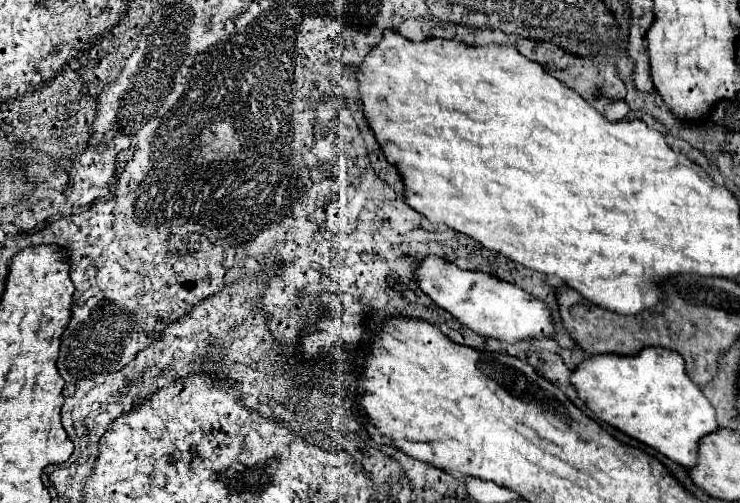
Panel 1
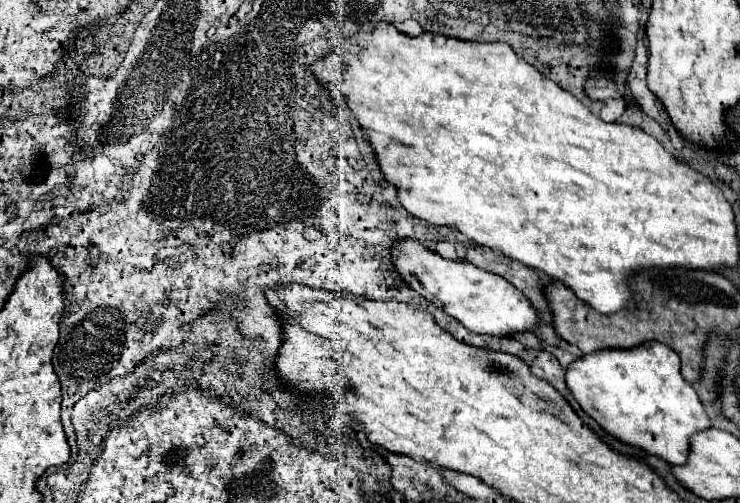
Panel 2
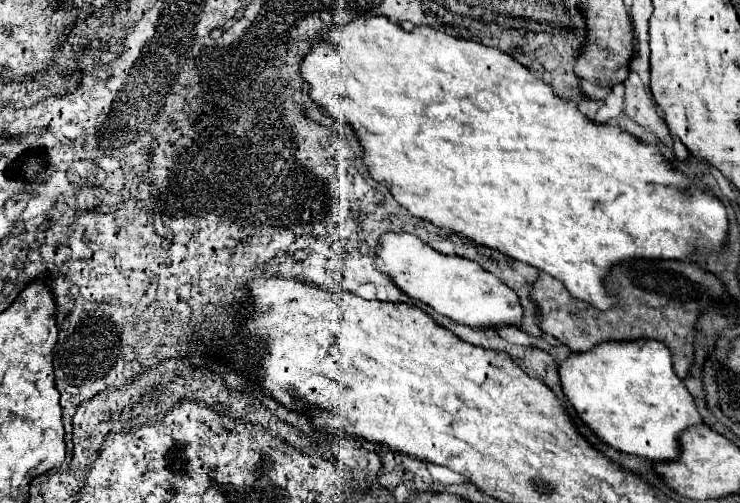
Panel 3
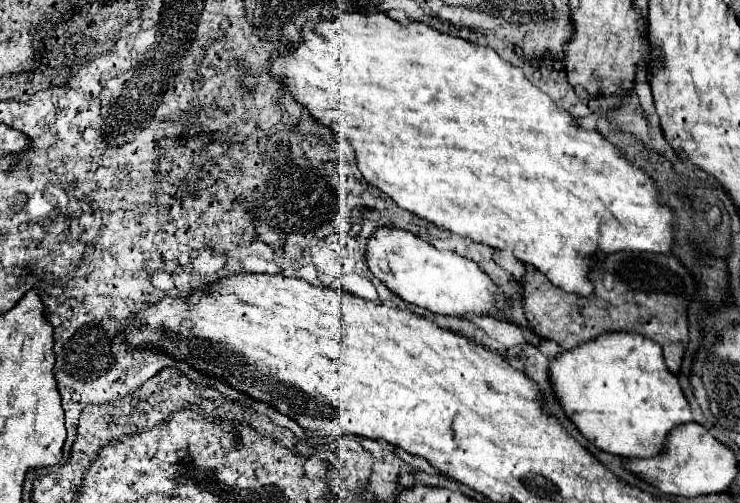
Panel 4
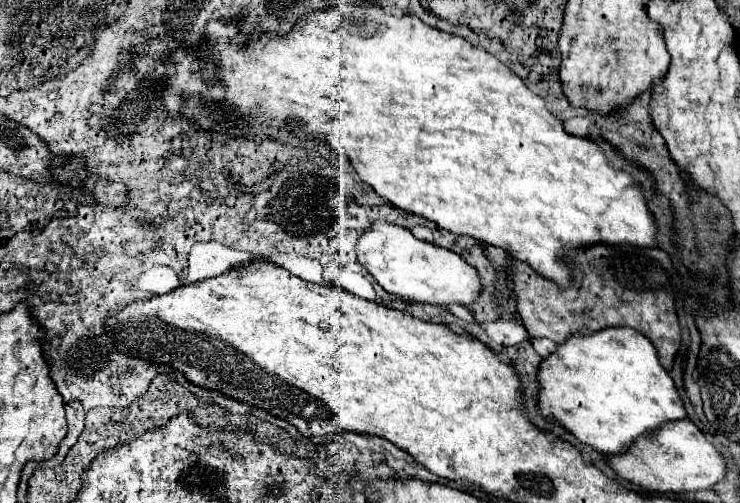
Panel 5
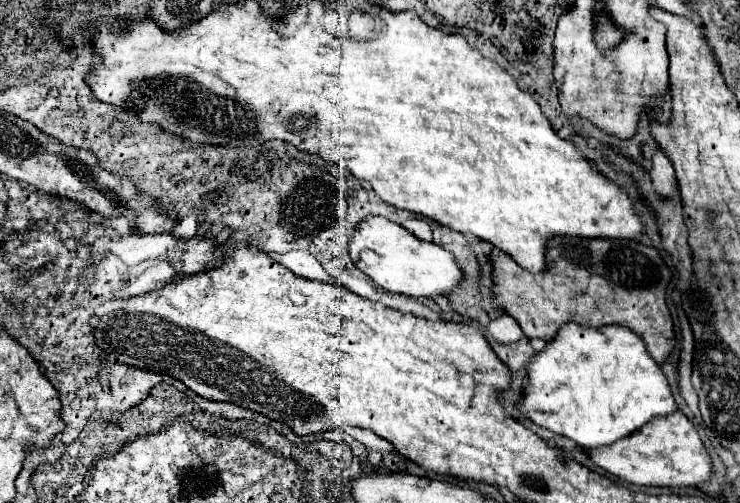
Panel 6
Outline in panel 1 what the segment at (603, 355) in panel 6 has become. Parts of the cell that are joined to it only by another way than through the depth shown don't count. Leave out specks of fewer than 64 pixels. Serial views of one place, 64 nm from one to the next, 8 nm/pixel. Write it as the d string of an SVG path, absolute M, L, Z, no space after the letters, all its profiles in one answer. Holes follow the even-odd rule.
M658 346L642 348L638 356L602 356L594 354L582 360L570 376L580 400L602 422L620 430L672 462L690 468L698 460L700 440L718 430L716 412L688 378L684 358L674 350Z

